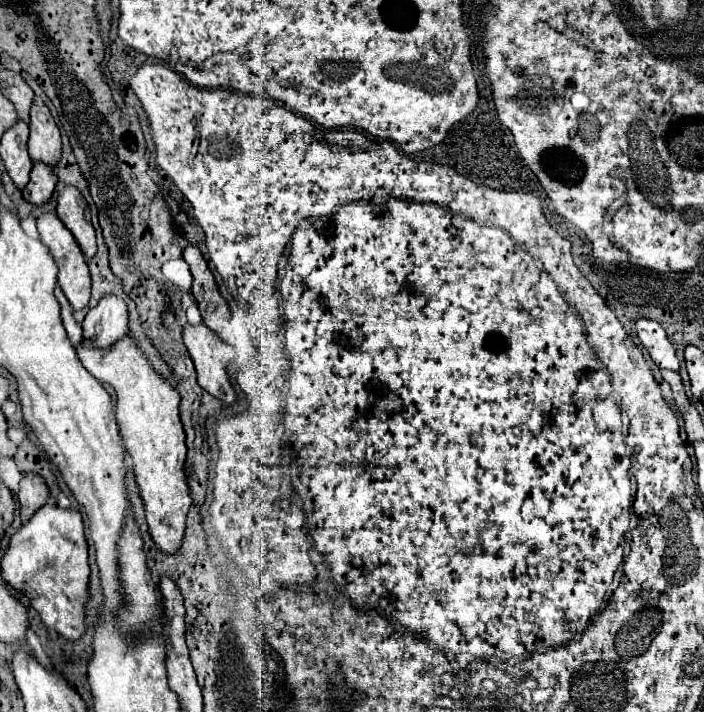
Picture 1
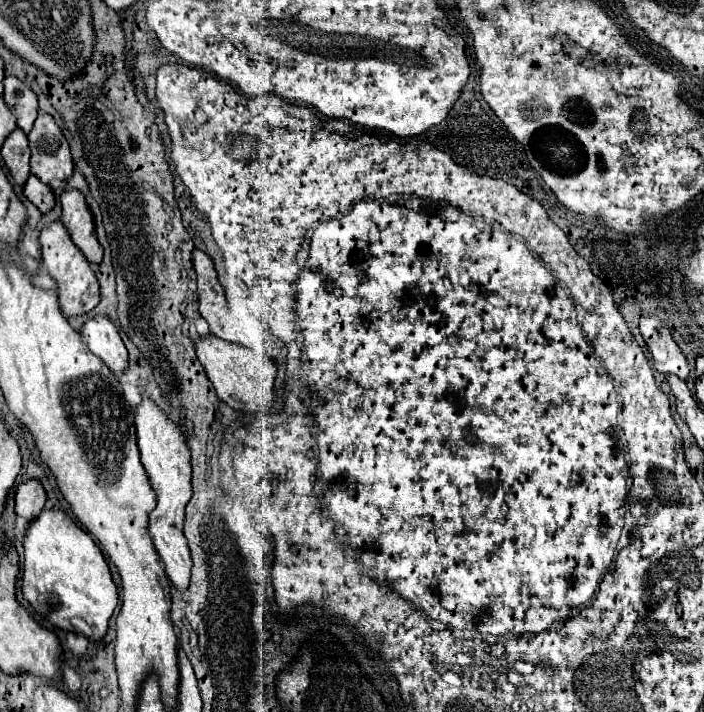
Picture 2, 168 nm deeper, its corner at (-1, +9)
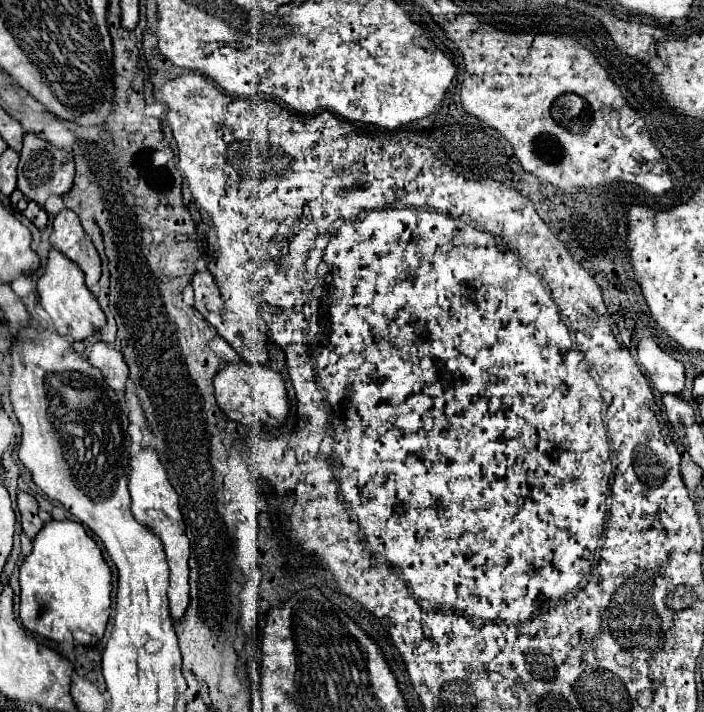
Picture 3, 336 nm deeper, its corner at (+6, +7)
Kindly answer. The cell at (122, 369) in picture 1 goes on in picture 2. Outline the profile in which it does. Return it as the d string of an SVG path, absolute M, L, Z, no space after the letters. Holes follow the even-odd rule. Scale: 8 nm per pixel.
M143 395L141 403L135 407L135 429L137 429L137 445L141 451L141 463L151 479L153 489L157 491L157 507L149 511L149 535L153 539L155 551L159 553L165 573L171 579L171 583L179 589L185 589L189 583L189 547L187 539L183 535L183 521L185 521L185 505L189 503L193 491L191 491L191 451L187 449L185 435L167 417L163 409L157 407L157 403Z

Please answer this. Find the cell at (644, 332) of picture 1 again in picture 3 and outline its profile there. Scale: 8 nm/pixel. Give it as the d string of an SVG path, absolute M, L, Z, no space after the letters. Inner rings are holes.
M640 339L638 343L638 359L644 367L648 379L654 387L664 395L680 395L684 389L684 365L674 361L668 353L664 353L652 339Z

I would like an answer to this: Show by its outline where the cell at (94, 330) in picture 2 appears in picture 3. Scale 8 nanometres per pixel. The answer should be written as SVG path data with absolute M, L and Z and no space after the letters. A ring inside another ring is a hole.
M94 343L92 349L90 349L90 353L88 353L88 361L96 369L100 369L100 373L106 379L106 383L116 393L124 393L126 391L128 365L124 363L122 353L118 353L114 347L110 347L106 343Z

